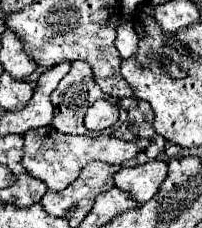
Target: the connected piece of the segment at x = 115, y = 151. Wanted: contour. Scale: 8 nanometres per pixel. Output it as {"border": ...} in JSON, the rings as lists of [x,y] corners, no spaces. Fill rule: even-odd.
{"border":[[[39,127],[33,131],[27,131],[23,135],[25,147],[23,147],[23,159],[21,165],[37,179],[41,179],[51,191],[63,191],[69,187],[81,169],[91,161],[103,161],[109,165],[121,165],[137,155],[135,143],[117,139],[113,135],[99,135],[99,137],[81,137],[81,135],[65,135],[59,133],[55,127]]]}

